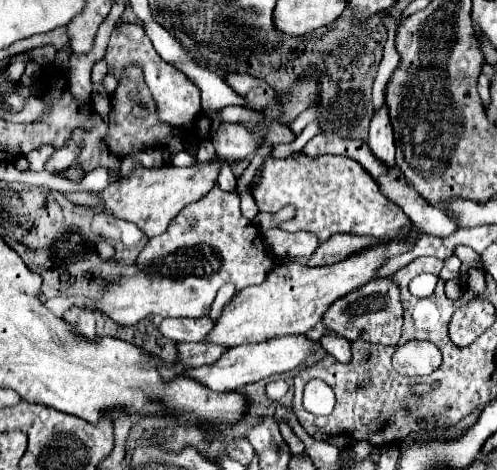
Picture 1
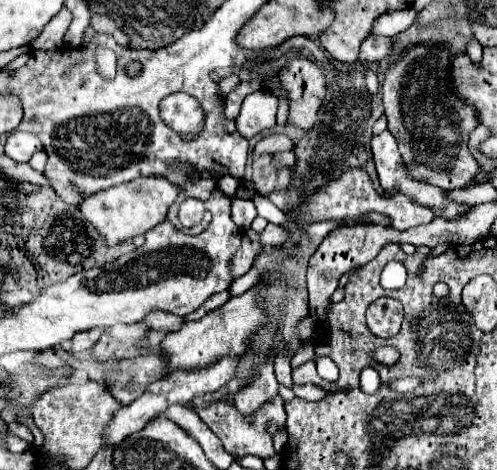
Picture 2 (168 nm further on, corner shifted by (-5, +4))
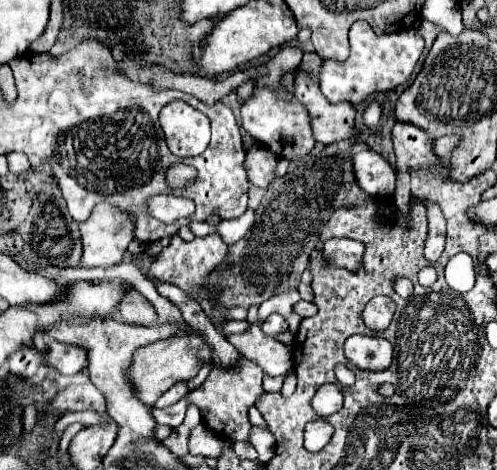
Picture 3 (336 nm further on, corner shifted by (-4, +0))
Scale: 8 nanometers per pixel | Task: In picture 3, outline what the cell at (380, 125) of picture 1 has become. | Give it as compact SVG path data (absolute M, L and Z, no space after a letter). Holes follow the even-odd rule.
M362 151L352 157L356 185L368 195L386 195L394 189L394 169L378 151Z

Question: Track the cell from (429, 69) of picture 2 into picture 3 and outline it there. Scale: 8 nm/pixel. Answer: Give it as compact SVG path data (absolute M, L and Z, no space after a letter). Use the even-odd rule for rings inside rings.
M396 123L392 129L392 143L396 153L398 173L410 173L416 167L434 169L440 161L432 155L432 139L412 125Z

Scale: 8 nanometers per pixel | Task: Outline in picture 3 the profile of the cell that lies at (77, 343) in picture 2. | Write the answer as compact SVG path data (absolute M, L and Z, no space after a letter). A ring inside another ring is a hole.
M48 341L46 347L48 347L48 365L54 367L58 373L74 375L86 367L86 357L82 357L82 349L74 345L58 345L58 341Z

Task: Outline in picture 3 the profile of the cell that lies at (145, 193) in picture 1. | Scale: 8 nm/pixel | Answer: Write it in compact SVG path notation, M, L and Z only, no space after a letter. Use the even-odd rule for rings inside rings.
M98 203L94 207L94 213L90 215L90 219L80 225L82 249L84 249L82 259L80 259L80 267L110 267L110 265L120 263L126 247L134 239L132 233L134 233L134 221L130 215L120 213L112 205Z

